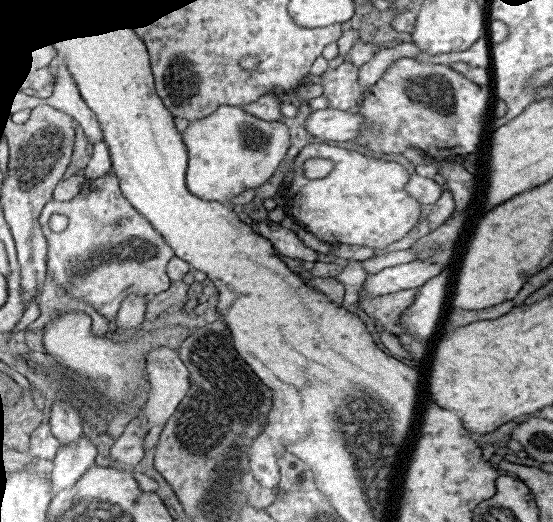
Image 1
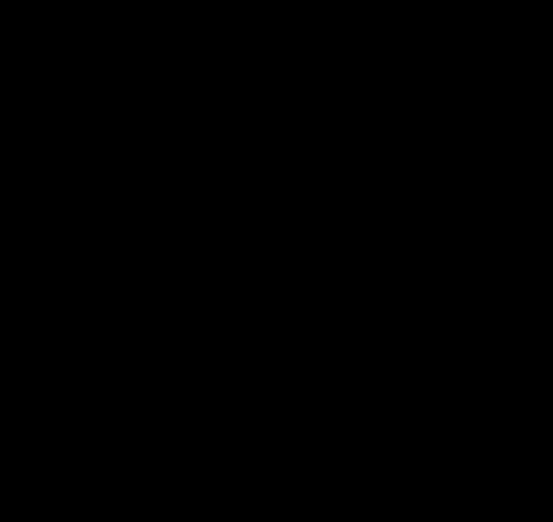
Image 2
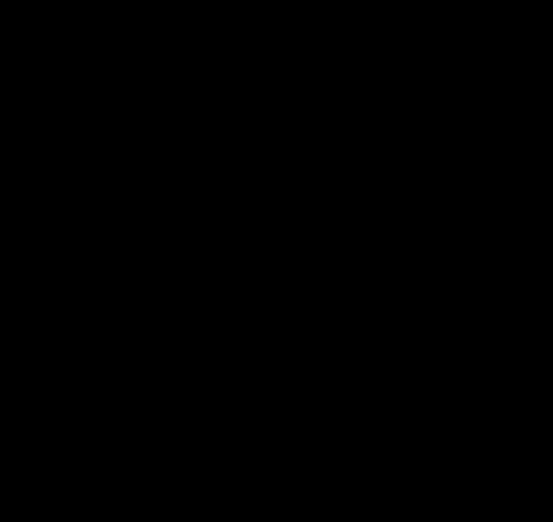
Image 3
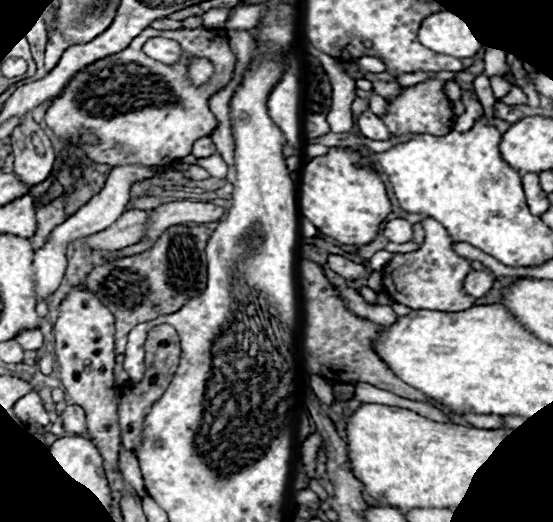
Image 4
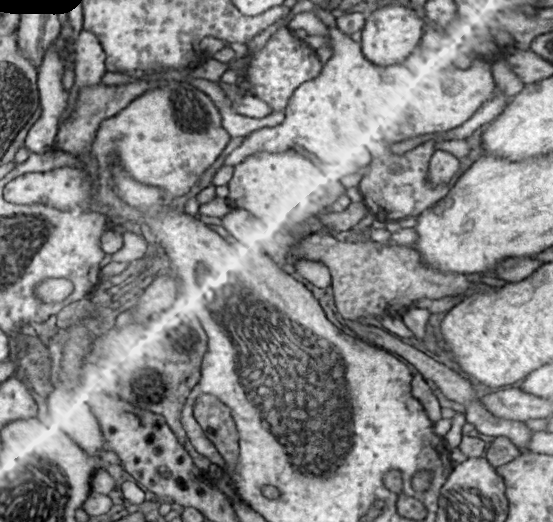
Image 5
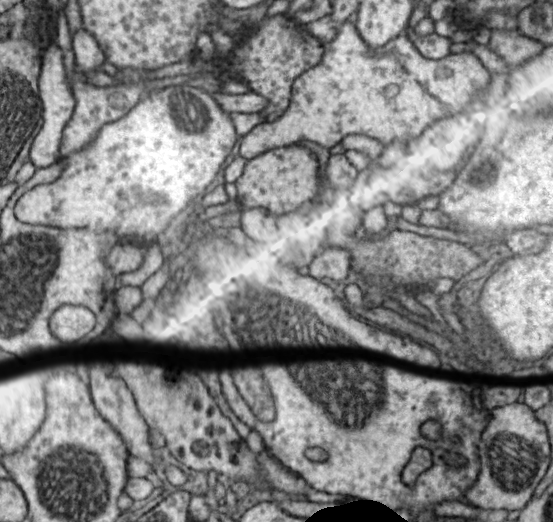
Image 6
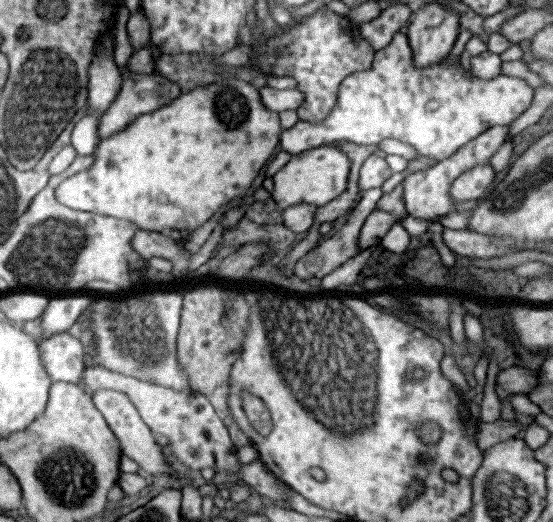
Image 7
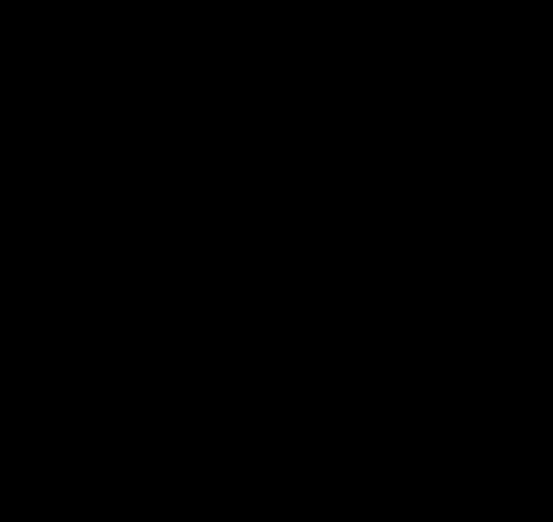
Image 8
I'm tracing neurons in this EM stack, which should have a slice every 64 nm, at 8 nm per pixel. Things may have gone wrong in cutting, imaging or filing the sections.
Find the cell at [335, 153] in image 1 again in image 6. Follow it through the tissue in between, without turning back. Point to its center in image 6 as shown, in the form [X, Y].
[281, 180]

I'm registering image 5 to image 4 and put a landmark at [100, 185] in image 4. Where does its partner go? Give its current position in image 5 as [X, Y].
[59, 331]

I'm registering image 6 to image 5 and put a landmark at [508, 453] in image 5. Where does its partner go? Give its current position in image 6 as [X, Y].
[545, 396]

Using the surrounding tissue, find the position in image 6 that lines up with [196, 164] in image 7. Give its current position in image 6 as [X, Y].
[155, 168]

